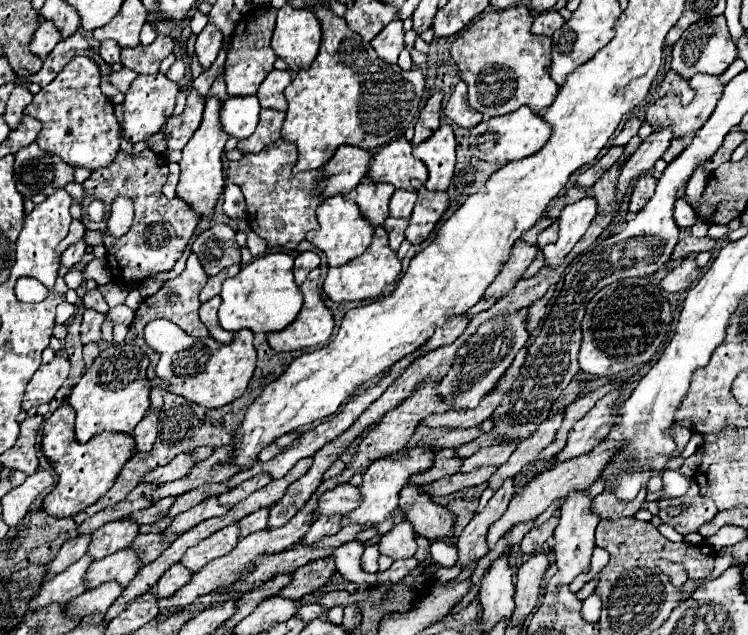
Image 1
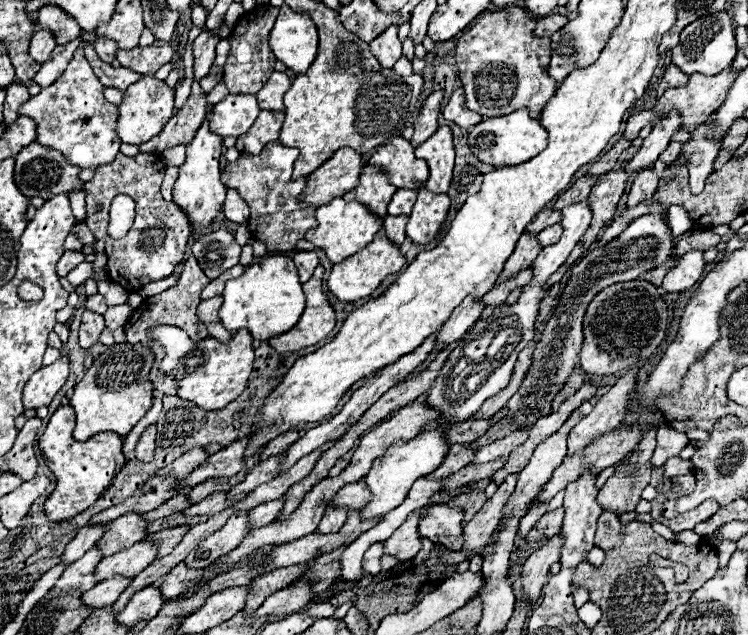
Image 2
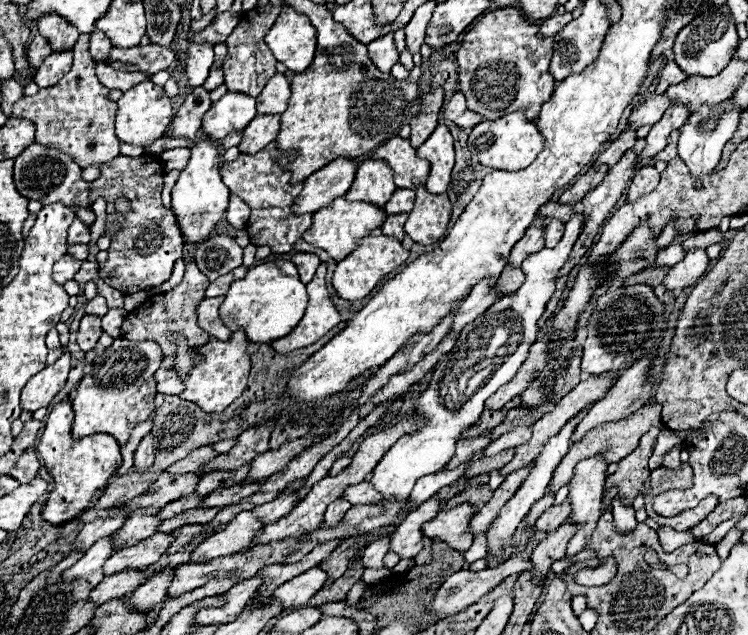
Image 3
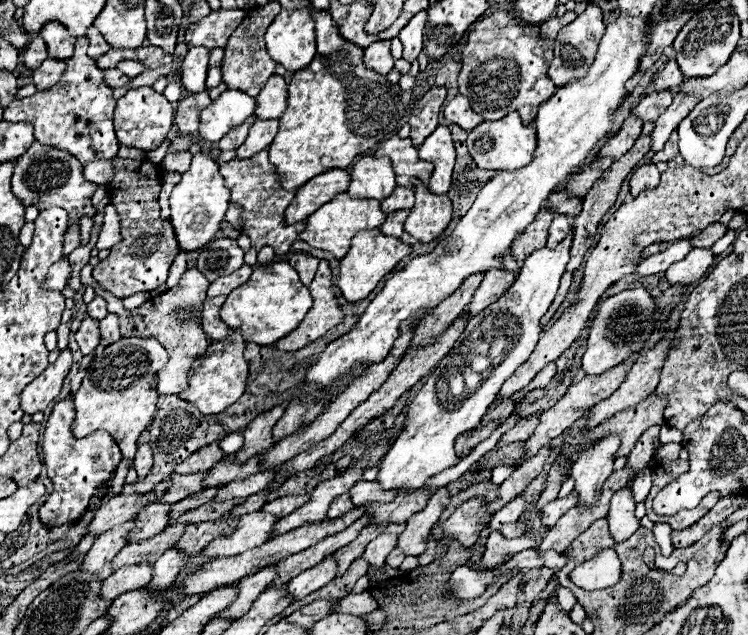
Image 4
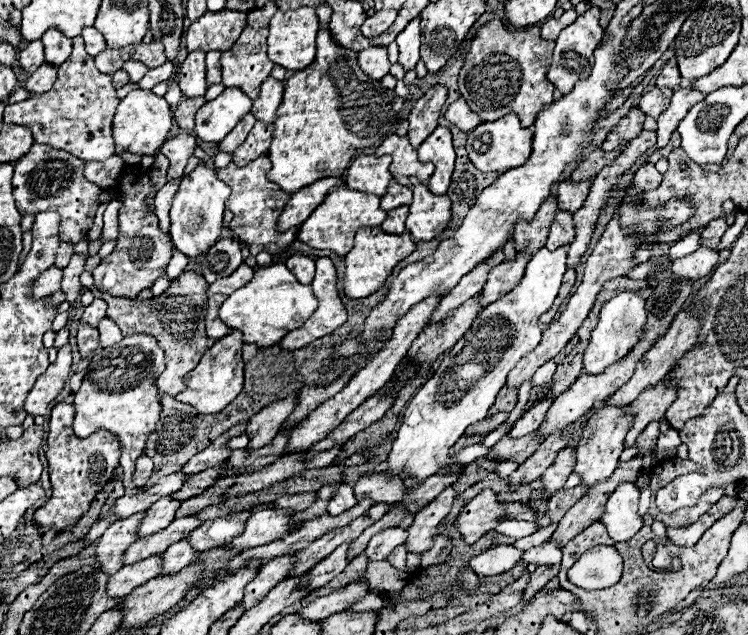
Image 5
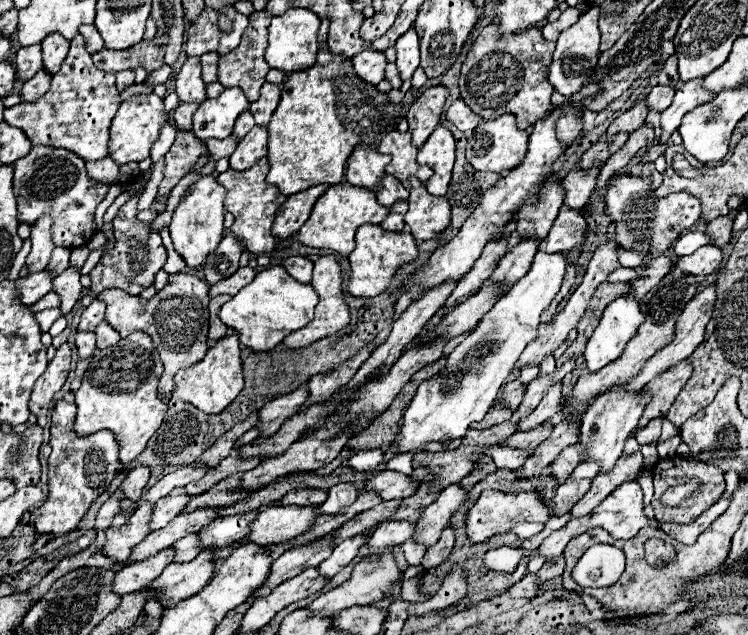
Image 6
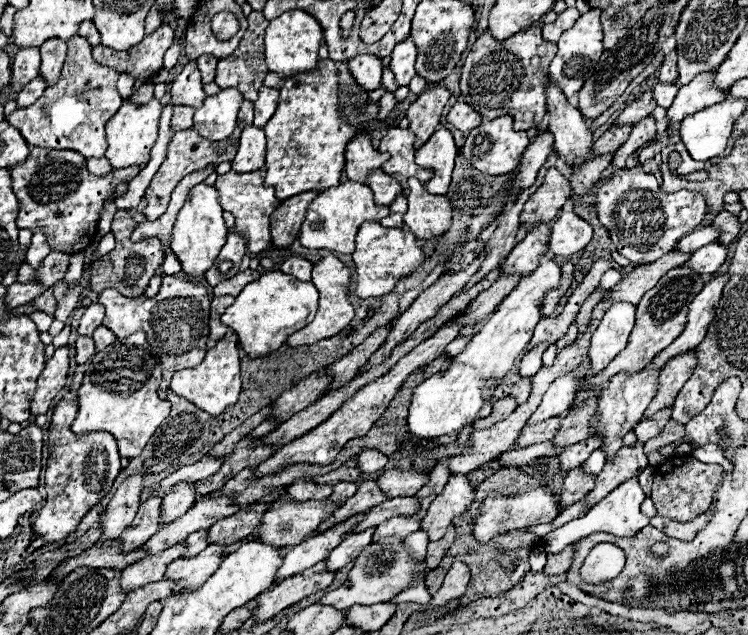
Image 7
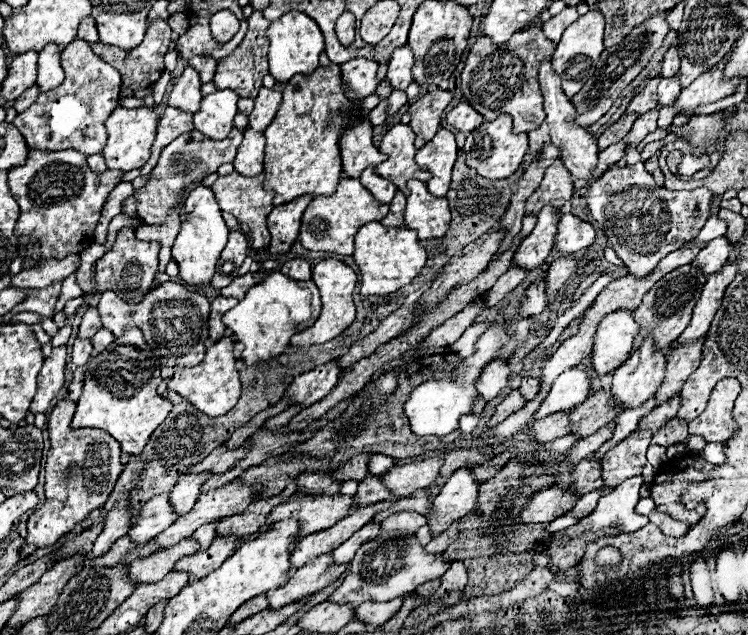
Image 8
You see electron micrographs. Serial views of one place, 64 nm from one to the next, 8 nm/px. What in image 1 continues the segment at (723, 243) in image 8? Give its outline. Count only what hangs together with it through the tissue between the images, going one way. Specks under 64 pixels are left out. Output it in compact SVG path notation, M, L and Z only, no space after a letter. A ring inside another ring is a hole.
M690 254L678 268L670 270L668 276L660 282L660 288L674 294L674 292L682 292L682 290L688 290L692 286L692 282L698 278L700 270L696 266L696 254Z

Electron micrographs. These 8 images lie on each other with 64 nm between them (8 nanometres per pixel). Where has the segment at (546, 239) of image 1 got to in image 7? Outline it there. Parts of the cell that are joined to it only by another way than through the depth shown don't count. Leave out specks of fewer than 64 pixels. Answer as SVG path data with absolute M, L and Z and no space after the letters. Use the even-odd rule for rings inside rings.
M560 212L558 220L552 222L552 234L550 234L550 242L548 242L548 254L550 256L570 256L574 252L580 252L592 238L592 226L582 220L580 216L576 216L574 212Z

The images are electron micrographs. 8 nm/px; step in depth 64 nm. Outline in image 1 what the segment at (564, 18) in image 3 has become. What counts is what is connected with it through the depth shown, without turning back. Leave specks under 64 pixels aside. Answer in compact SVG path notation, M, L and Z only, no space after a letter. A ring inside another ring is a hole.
M540 12L534 16L532 22L532 34L538 36L552 36L566 20L558 12Z

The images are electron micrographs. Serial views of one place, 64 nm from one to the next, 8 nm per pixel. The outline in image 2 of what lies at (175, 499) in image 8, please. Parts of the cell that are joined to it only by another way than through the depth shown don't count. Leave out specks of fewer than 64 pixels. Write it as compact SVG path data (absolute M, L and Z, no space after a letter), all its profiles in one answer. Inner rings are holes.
M132 512L124 514L124 516L108 522L108 530L102 534L102 538L96 542L96 546L104 556L130 548L132 544L140 542L142 536L146 536L146 526L148 526L148 522L144 522L140 518L140 514L132 514Z

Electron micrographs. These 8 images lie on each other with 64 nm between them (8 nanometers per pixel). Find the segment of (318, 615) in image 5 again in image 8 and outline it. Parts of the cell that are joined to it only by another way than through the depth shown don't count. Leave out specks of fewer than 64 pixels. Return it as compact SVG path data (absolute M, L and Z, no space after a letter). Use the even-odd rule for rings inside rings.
M382 532L374 540L362 544L350 562L348 576L328 600L334 604L362 604L362 602L388 602L416 590L420 584L440 578L450 564L444 556L430 556L414 538L404 532Z

